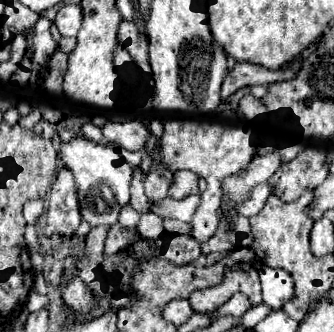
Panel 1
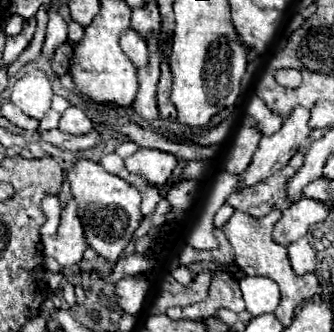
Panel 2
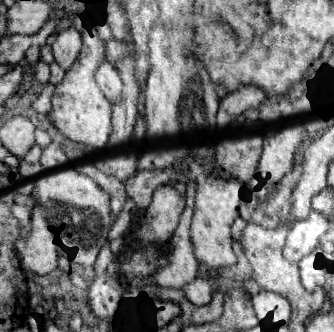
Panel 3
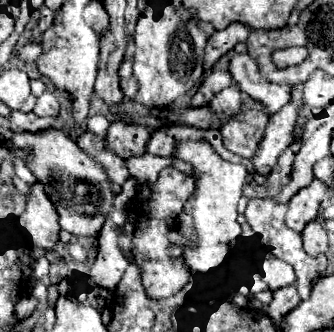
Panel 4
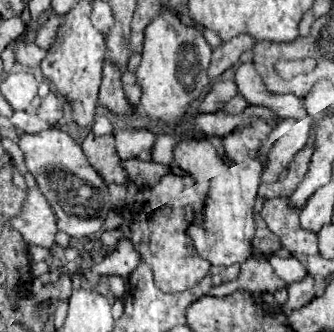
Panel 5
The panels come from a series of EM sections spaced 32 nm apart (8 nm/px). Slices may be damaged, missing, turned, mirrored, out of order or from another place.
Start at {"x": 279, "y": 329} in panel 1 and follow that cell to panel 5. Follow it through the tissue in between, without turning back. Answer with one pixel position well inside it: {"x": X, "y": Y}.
{"x": 300, "y": 294}

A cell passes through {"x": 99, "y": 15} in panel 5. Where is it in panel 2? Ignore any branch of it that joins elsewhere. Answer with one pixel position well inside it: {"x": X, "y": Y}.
{"x": 134, "y": 48}

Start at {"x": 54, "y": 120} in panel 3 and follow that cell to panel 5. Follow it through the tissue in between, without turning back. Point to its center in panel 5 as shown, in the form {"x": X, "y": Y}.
{"x": 74, "y": 64}

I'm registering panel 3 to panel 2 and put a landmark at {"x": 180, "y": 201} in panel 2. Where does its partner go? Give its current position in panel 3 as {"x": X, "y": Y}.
{"x": 142, "y": 192}

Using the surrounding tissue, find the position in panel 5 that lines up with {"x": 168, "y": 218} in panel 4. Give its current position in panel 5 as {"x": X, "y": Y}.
{"x": 184, "y": 211}

